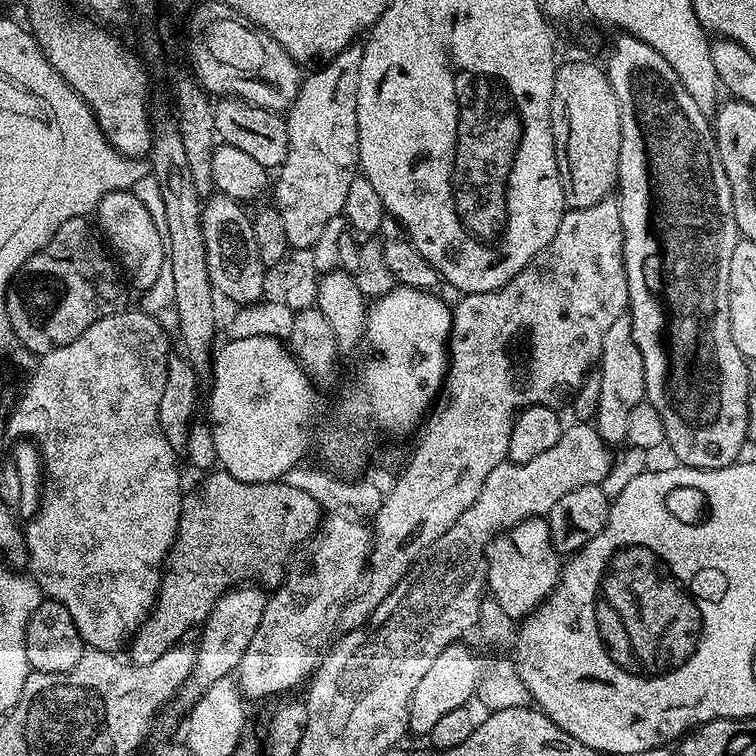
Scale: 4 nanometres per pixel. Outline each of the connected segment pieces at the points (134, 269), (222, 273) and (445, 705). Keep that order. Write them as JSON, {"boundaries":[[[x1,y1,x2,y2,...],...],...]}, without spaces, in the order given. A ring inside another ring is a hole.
{"boundaries":[[[130,190,126,192,111,192,100,200,96,218,98,218,99,222,97,222,99,231,108,243,109,249,121,266,123,273,127,276,129,285,131,287,133,285,138,292,143,292,149,289,150,286,154,286,155,279,161,273,162,266,167,263,167,245,159,237,158,230,155,229,154,222,151,221,150,214,146,211,146,206,143,206,142,202,139,202,137,196]],[[212,194,203,201,200,217,202,218,202,238,206,242,206,266,210,270,210,282,221,297,233,300,236,306,255,305,264,292,265,264,260,257,258,242,254,242,252,216,244,213,245,205,229,196]],[[457,642,446,646,438,658,426,670,426,675,418,681,414,694,410,694,408,707,408,732,411,735,427,737,438,726,439,720,450,710,465,707,476,695,479,680,486,676,486,670,480,666,480,660,472,648,467,648,464,642]]]}

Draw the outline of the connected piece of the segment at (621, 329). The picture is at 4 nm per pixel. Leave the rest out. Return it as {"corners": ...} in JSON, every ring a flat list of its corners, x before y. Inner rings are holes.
{"corners":[[625,314,613,322,610,330,606,330,602,354,598,361,598,375,602,382,602,390,598,390,595,430,609,445,623,445,626,441,626,421,630,418,630,410,645,399,642,350,638,350,638,342,634,342,631,316]]}

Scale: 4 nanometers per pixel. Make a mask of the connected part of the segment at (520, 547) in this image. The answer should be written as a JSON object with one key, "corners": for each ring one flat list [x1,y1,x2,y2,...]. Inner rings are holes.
{"corners":[[530,516,506,532,501,532,488,543,486,553,490,596,514,622,529,616,556,589,560,581,561,557,552,545,547,519]]}

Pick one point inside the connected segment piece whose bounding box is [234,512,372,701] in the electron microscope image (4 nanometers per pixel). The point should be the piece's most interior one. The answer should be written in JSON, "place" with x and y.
{"place":[332,565]}

